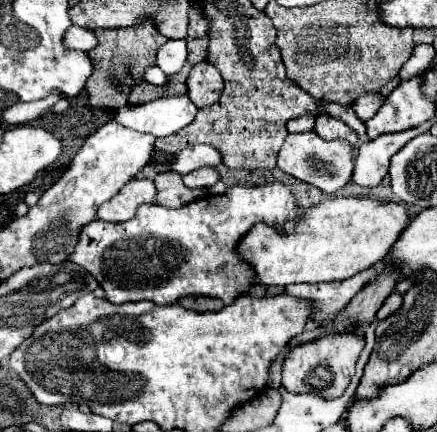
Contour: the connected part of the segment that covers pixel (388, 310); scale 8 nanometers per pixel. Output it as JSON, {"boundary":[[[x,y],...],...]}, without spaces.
{"boundary":[[[392,292],[392,294],[384,300],[384,304],[380,306],[380,310],[378,310],[376,318],[378,318],[378,320],[384,320],[384,318],[386,318],[386,316],[390,316],[392,312],[396,312],[396,310],[400,308],[400,304],[402,304],[402,296],[400,296],[400,294],[396,294],[396,292]]]}

